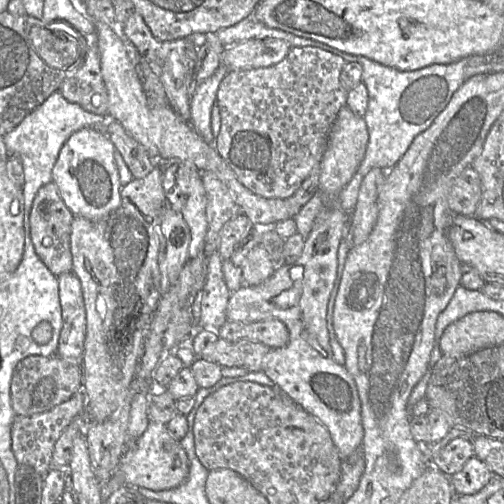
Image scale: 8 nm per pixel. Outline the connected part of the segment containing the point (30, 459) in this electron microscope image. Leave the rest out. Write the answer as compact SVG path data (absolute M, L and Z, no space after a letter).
M83 389L75 392L69 399L54 408L31 416L15 416L11 428L11 446L17 463L34 467L39 473L46 474L51 466L51 459L56 441L66 427L84 414L86 394Z

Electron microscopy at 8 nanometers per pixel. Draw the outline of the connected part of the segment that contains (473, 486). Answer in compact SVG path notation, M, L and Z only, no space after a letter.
M471 457L463 468L450 477L456 495L475 494L486 486L494 474L479 458Z

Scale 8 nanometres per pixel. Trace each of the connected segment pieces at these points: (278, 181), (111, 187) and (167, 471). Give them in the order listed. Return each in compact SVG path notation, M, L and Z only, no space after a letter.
M292 47L286 57L275 65L249 70L234 70L221 81L217 91L217 103L221 115L221 128L214 147L235 172L238 180L254 194L265 198L289 198L300 188L314 167L320 165L325 152L329 133L340 109L346 105L348 91L340 82L340 73L346 61L330 52L316 47Z
M82 128L62 146L52 170L52 182L74 216L98 221L120 206L122 185L114 160L115 149L108 135L100 128Z
M150 421L147 429L135 442L132 449L122 457L119 469L128 485L151 490L165 490L179 486L188 476L189 460L180 440L176 439L164 425Z

